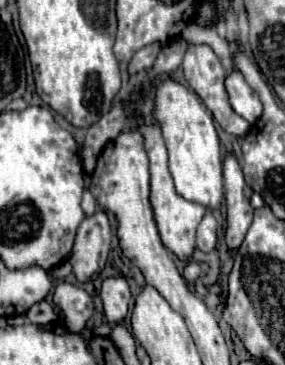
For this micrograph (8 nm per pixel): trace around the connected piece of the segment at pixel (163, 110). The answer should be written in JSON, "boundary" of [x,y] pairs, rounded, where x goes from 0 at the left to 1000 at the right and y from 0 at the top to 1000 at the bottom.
{"boundary":[[[582,214],[547,241],[540,323],[554,345],[568,351],[568,373],[589,405],[596,477],[611,488],[618,526],[639,542],[716,559],[737,575],[765,570],[786,532],[779,411],[772,411],[772,384],[751,351],[751,329],[716,296],[709,274],[688,258],[674,258],[667,241],[646,236],[639,225]]]}

